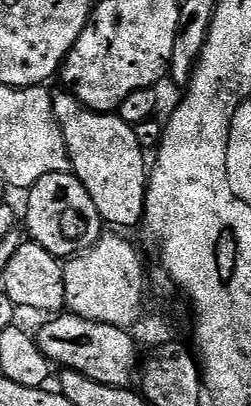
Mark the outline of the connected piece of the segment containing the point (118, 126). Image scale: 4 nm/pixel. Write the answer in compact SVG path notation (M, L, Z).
M69 92L53 95L56 120L66 141L72 173L88 188L92 204L100 212L103 223L114 226L134 226L143 221L146 213L146 183L148 154L143 150L134 127L117 113L101 114L87 110Z

